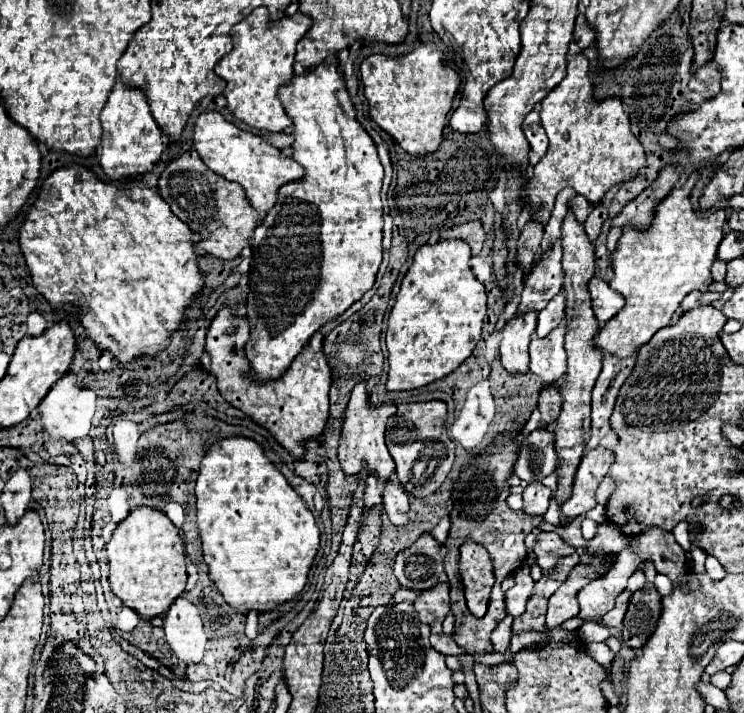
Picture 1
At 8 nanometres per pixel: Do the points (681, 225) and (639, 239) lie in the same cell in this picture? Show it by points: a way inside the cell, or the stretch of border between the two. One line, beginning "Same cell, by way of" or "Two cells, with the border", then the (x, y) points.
Same cell, by way of (675, 234)

